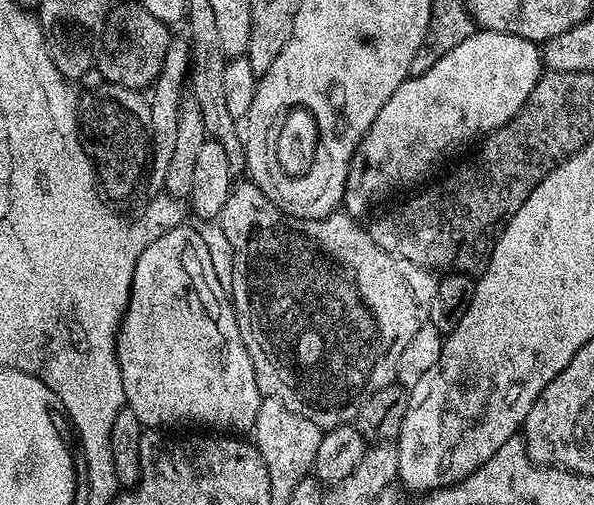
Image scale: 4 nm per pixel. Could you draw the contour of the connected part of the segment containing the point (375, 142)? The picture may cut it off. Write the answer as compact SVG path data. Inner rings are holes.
M475 30L456 50L448 50L432 70L419 76L410 76L384 102L376 122L368 126L364 138L358 143L352 162L348 166L346 189L342 195L345 211L355 218L369 210L373 204L381 202L385 196L393 194L397 188L418 184L437 164L442 164L457 148L465 146L469 140L477 141L504 126L528 102L528 94L544 71L544 61L539 45L533 40L525 40L516 34L500 34Z

